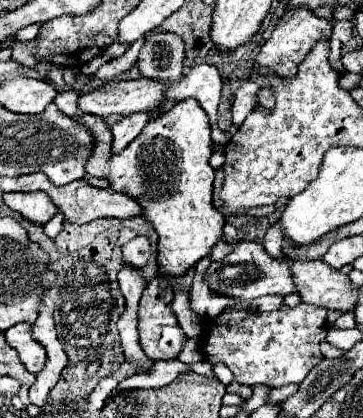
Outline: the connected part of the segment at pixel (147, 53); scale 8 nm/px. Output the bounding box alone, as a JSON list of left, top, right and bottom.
[138,32,184,82]

